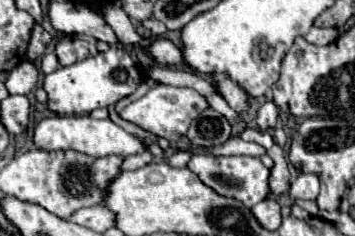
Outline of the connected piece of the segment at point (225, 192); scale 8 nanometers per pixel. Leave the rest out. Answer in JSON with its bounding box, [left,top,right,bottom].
[188,153,270,209]

